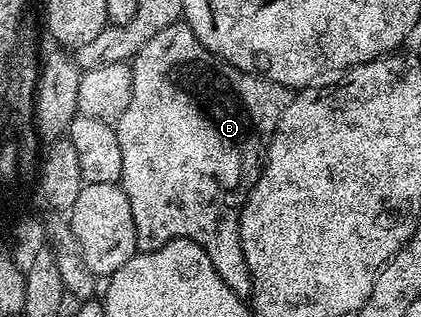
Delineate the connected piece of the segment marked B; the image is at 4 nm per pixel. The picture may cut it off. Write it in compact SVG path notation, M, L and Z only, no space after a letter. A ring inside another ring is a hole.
M186 21L170 23L157 37L149 37L146 45L140 49L131 63L133 73L133 97L129 97L129 109L121 113L118 123L114 124L117 133L117 145L121 147L121 186L124 193L129 197L129 209L133 209L133 225L135 226L135 246L139 251L156 251L174 239L188 239L201 249L213 261L213 269L237 293L240 297L247 297L251 294L251 274L249 265L245 261L245 253L241 249L241 229L239 228L239 212L243 210L243 205L250 195L252 184L257 178L257 172L265 159L265 148L271 138L271 134L277 129L277 121L281 121L281 113L291 103L293 94L292 88L281 85L272 79L262 79L260 75L250 75L244 71L239 71L235 67L230 67L224 63L193 33L193 29Z

